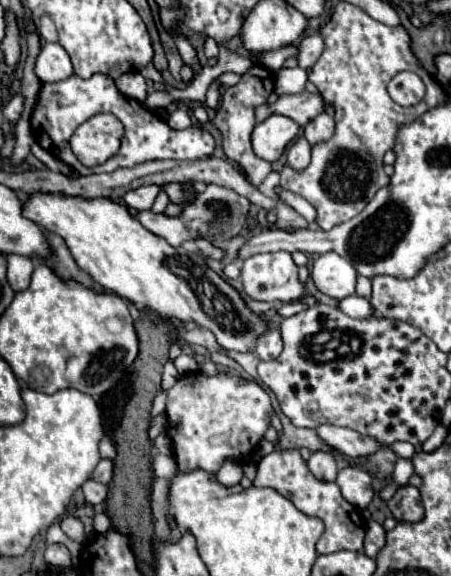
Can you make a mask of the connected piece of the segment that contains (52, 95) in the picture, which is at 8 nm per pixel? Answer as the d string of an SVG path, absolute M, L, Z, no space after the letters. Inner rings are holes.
M72 75L68 81L58 81L58 83L46 83L40 89L40 97L38 103L34 107L32 113L32 131L36 141L54 157L62 159L64 163L68 163L74 171L78 171L80 175L92 175L92 173L104 173L104 171L114 171L120 167L134 167L140 163L140 155L146 155L146 159L204 159L210 157L214 151L214 139L208 131L204 131L202 127L194 129L184 129L184 131L176 131L170 129L166 125L166 121L162 121L156 113L148 111L142 107L140 101L136 99L128 99L126 95L118 93L114 81L106 75L92 75L90 79L80 79L76 75ZM96 113L114 113L126 129L126 135L122 139L120 151L110 157L104 165L98 167L84 167L76 155L70 149L70 137L76 131L78 125L82 125L86 119L90 119ZM34 123L38 123L38 129L34 129Z

